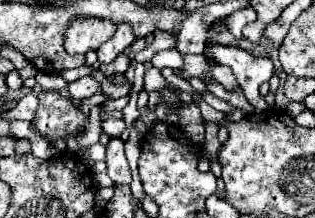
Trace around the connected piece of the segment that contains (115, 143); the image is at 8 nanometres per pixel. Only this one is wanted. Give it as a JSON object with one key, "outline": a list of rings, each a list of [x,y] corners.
{"outline":[[[112,137],[110,143],[106,145],[106,153],[108,153],[108,177],[114,181],[114,183],[126,183],[130,185],[130,167],[128,167],[128,161],[124,157],[124,141],[120,137]]]}

